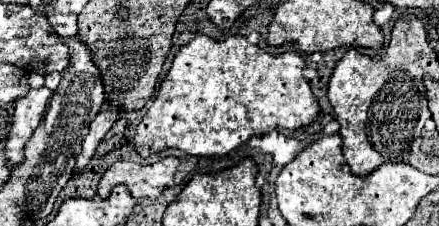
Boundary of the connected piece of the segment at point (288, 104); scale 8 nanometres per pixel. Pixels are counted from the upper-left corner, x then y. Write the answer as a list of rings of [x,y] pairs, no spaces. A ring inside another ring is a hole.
[[[196,35],[178,51],[156,99],[136,127],[136,153],[140,157],[150,157],[174,147],[194,157],[224,157],[230,151],[240,149],[240,145],[250,141],[254,135],[266,135],[272,129],[298,131],[310,125],[318,117],[320,105],[312,95],[310,83],[302,75],[304,67],[306,63],[298,53],[286,51],[282,55],[268,55],[260,47],[250,45],[242,35],[232,35],[226,41]]]

